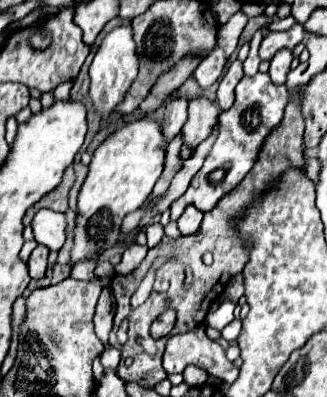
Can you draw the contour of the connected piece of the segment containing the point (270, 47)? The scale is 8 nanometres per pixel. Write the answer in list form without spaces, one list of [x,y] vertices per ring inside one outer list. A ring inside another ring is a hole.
[[[293,25],[287,31],[271,31],[259,47],[259,57],[261,59],[271,59],[279,49],[293,49],[297,43],[303,41],[305,29],[303,25]]]

